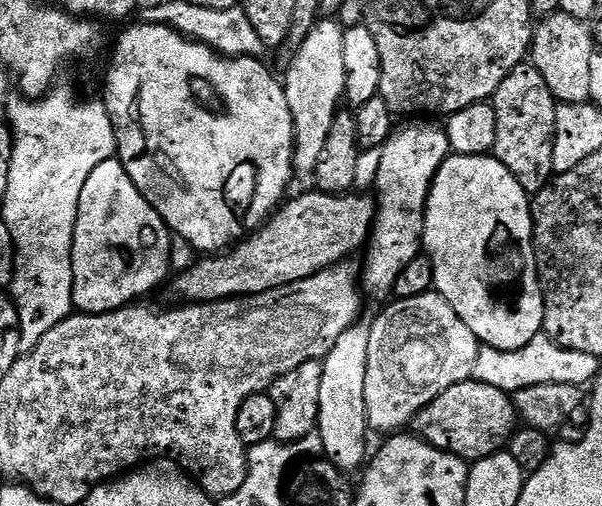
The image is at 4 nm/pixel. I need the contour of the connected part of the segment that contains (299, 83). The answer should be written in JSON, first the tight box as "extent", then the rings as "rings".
{"extent":[283,20,346,179],"rings":[[[321,20],[311,28],[307,40],[299,48],[299,52],[293,57],[293,62],[284,71],[283,85],[287,104],[291,108],[291,120],[293,121],[293,172],[298,179],[312,179],[315,172],[315,164],[319,164],[319,155],[327,144],[327,136],[331,133],[331,120],[335,120],[337,111],[345,98],[345,74],[346,60],[343,57],[343,44],[346,27],[340,26],[337,20]]]}

